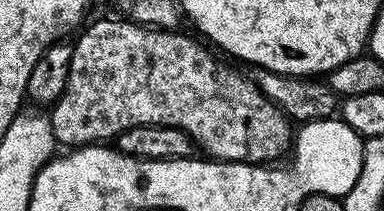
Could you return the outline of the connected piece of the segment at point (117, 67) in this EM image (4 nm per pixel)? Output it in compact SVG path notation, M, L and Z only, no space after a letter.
M123 17L115 18L100 19L92 24L89 22L75 36L65 91L50 107L50 122L57 144L64 146L65 143L65 148L75 149L115 140L126 129L138 125L166 125L182 128L193 144L204 150L201 152L207 158L221 163L268 165L279 160L276 158L293 146L294 127L284 110L271 103L258 89L256 82L239 71L239 66L225 61L199 38L196 40L188 35L179 35L179 30L162 31Z

